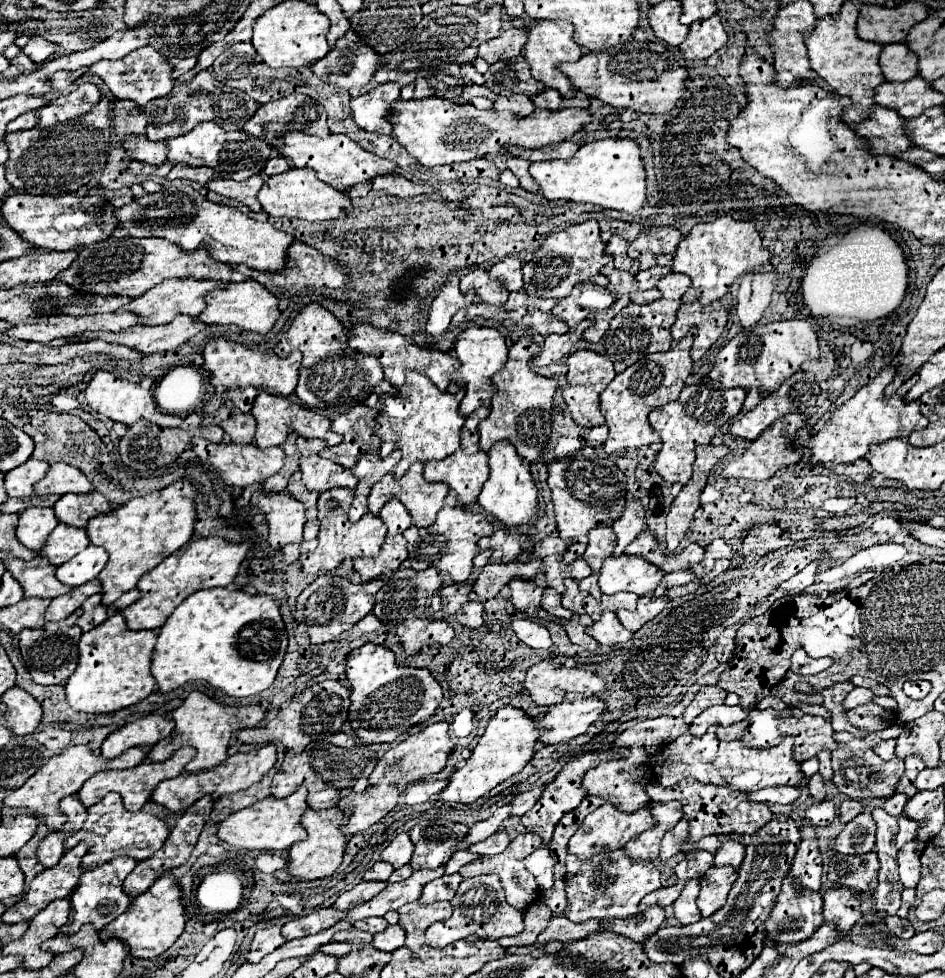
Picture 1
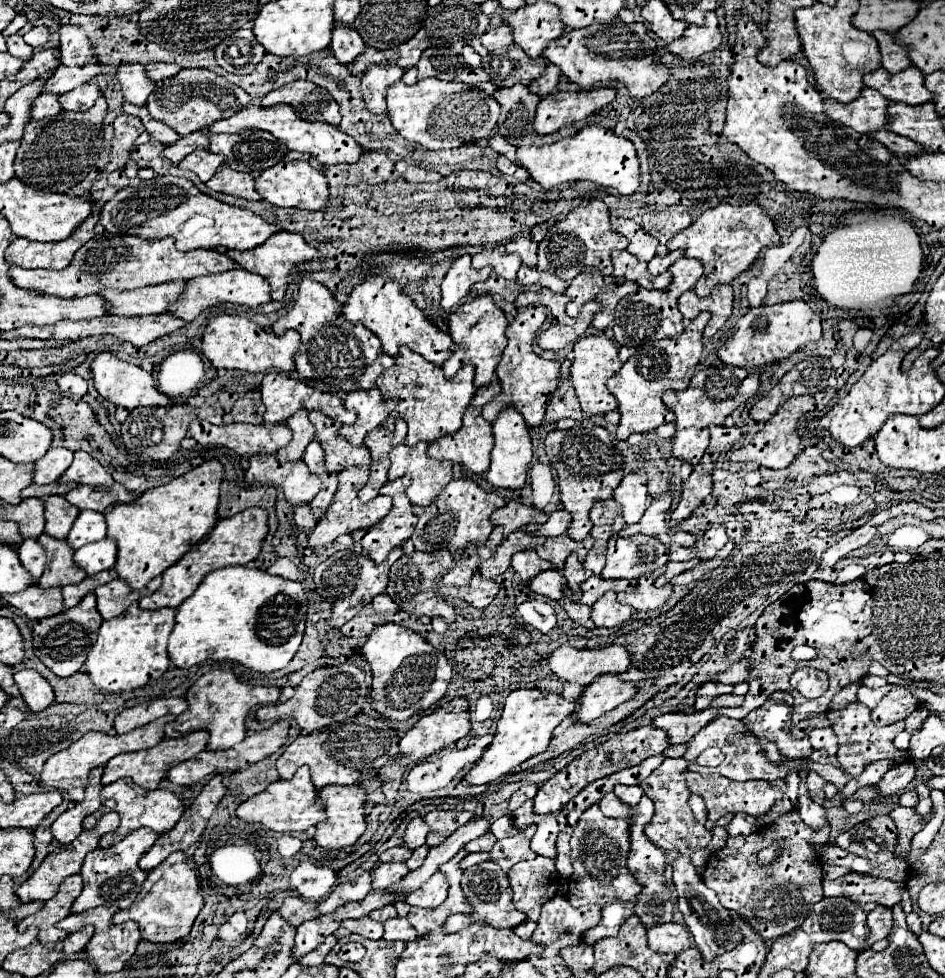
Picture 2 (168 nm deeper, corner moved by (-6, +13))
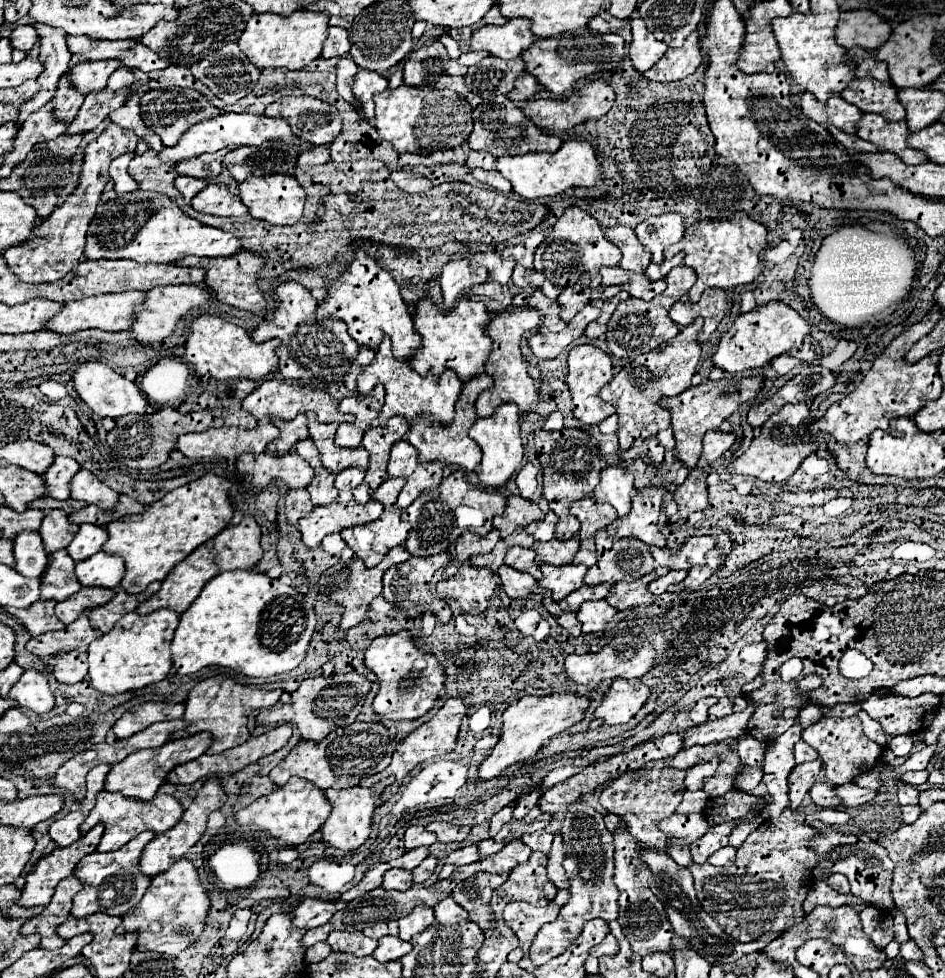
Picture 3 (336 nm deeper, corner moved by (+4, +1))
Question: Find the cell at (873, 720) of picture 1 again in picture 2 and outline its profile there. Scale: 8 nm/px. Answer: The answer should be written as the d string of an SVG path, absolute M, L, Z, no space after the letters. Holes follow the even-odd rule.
M893 687L871 711L871 715L877 725L891 725L905 719L915 709L919 709L919 699L915 699L907 687Z

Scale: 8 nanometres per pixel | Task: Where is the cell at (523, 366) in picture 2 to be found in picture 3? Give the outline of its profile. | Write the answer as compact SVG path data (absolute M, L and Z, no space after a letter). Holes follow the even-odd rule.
M535 309L519 311L519 313L503 313L503 315L495 315L491 319L491 323L487 327L487 335L493 339L493 353L485 363L485 373L493 377L495 385L491 391L483 391L479 395L479 399L475 403L479 417L489 417L503 403L515 403L519 407L519 413L529 413L539 405L541 393L535 387L535 381L531 379L531 375L527 373L527 361L523 359L523 355L519 351L519 343L521 343L523 335L527 331L537 329L539 325L541 325L541 319Z

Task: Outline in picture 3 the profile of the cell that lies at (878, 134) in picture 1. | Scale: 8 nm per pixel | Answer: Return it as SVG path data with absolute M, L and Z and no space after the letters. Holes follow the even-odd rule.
M803 93L801 109L809 119L821 125L833 125L849 135L855 135L855 125L863 117L863 113L853 103L841 99L841 95L833 95L827 103L821 103L811 93Z

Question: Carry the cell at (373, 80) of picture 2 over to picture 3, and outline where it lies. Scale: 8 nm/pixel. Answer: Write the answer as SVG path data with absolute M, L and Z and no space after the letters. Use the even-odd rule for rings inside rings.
M361 69L355 75L355 83L353 83L353 95L361 105L361 113L365 119L373 117L373 95L385 91L389 85L389 81L385 77L381 77L375 71L367 71Z

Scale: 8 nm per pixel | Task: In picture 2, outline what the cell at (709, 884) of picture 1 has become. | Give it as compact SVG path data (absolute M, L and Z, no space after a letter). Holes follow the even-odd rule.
M793 809L775 819L771 825L759 827L755 833L747 835L747 841L741 849L725 847L711 853L703 873L705 885L717 893L725 909L741 915L741 919L745 919L761 935L761 939L775 941L777 937L797 929L801 919L805 919L811 907L823 897L823 869L815 847L829 843L829 831L829 825L813 831ZM779 841L783 843L779 845L775 861L769 865L757 863L759 851L769 845L777 845Z

